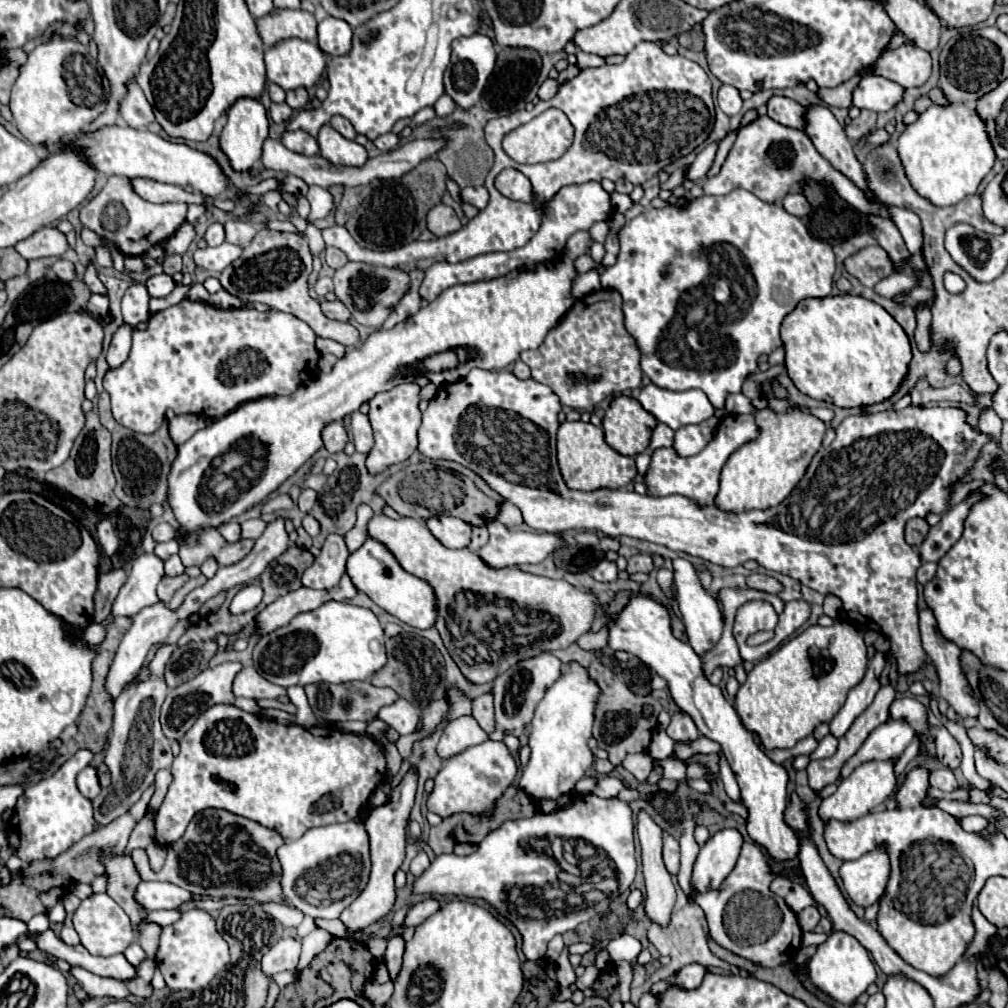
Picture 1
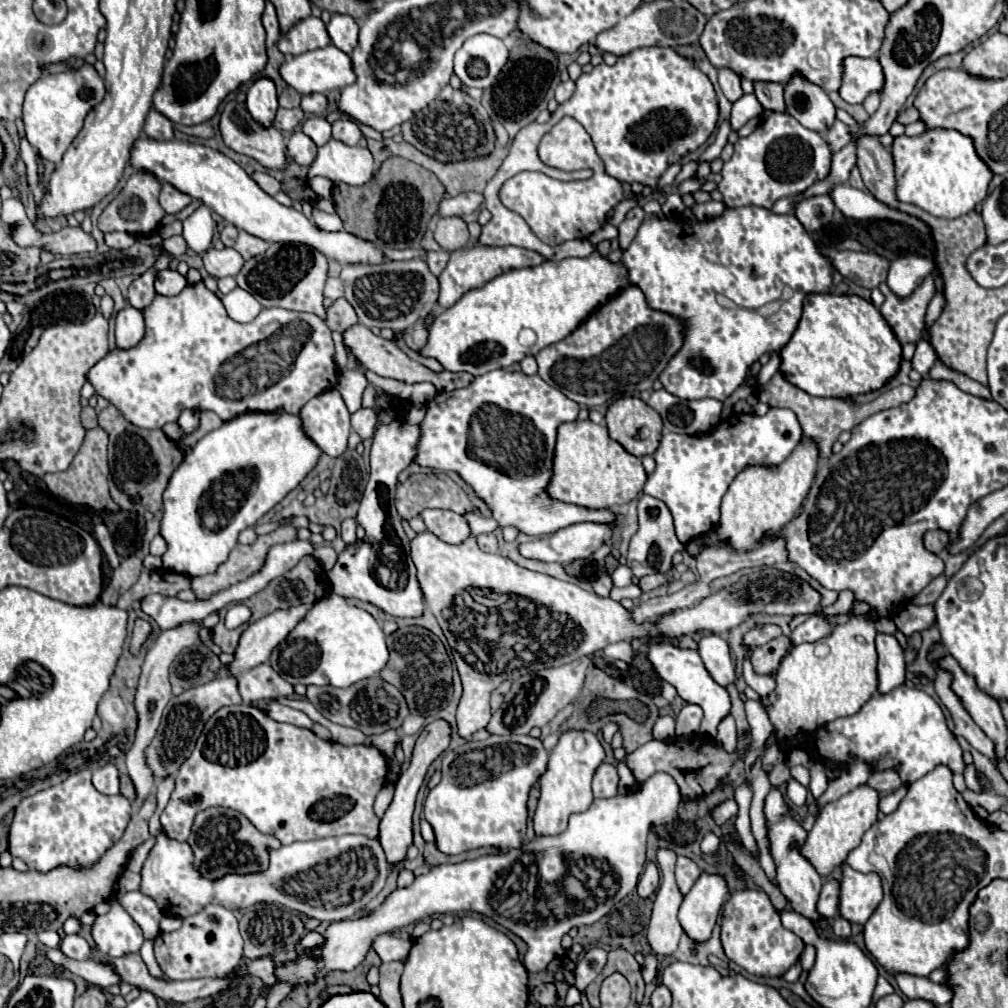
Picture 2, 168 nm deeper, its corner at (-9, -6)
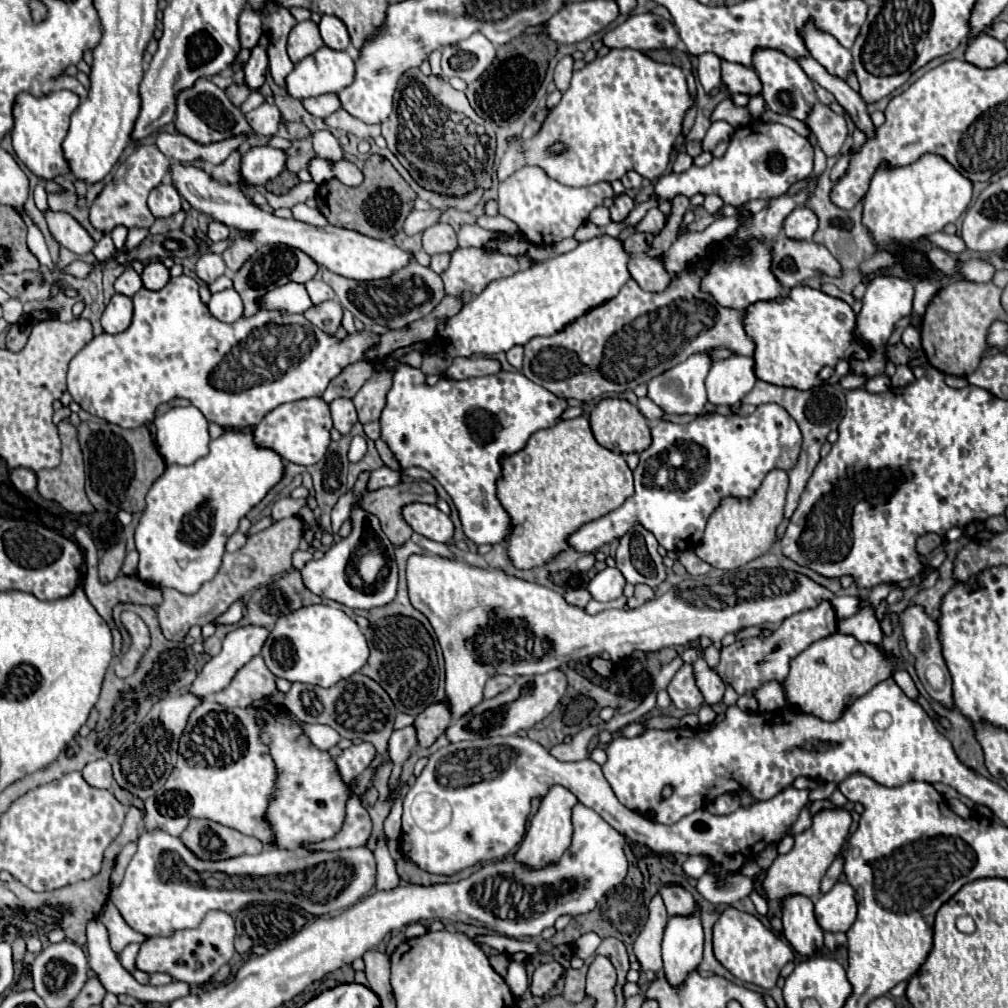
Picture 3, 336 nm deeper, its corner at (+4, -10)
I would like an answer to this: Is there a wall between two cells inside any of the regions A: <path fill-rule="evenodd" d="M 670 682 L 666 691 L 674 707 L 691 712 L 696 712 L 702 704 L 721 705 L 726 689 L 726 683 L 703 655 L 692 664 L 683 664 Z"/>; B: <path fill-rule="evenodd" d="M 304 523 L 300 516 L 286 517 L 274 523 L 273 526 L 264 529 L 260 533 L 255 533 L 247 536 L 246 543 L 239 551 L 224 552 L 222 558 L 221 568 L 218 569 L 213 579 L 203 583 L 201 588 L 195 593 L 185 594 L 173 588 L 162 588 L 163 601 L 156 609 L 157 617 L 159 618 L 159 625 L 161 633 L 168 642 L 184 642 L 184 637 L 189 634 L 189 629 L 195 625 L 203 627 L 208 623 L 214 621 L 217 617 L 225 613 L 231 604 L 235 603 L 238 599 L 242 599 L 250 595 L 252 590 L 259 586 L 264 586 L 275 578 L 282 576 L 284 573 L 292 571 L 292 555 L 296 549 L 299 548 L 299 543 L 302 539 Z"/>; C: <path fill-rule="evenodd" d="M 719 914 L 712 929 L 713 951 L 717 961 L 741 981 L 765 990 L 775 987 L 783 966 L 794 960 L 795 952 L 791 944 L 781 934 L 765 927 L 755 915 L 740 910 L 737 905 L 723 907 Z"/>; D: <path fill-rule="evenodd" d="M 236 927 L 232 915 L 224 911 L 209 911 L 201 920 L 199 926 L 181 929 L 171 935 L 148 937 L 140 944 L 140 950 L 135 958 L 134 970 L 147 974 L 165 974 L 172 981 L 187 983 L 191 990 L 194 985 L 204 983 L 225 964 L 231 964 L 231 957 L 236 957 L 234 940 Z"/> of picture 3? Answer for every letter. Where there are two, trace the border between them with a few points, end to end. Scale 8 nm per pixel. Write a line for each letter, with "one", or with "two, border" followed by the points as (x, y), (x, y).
A: two, border (692, 664), (691, 670), (694, 682), (702, 695), (704, 703)
B: one
C: one
D: one

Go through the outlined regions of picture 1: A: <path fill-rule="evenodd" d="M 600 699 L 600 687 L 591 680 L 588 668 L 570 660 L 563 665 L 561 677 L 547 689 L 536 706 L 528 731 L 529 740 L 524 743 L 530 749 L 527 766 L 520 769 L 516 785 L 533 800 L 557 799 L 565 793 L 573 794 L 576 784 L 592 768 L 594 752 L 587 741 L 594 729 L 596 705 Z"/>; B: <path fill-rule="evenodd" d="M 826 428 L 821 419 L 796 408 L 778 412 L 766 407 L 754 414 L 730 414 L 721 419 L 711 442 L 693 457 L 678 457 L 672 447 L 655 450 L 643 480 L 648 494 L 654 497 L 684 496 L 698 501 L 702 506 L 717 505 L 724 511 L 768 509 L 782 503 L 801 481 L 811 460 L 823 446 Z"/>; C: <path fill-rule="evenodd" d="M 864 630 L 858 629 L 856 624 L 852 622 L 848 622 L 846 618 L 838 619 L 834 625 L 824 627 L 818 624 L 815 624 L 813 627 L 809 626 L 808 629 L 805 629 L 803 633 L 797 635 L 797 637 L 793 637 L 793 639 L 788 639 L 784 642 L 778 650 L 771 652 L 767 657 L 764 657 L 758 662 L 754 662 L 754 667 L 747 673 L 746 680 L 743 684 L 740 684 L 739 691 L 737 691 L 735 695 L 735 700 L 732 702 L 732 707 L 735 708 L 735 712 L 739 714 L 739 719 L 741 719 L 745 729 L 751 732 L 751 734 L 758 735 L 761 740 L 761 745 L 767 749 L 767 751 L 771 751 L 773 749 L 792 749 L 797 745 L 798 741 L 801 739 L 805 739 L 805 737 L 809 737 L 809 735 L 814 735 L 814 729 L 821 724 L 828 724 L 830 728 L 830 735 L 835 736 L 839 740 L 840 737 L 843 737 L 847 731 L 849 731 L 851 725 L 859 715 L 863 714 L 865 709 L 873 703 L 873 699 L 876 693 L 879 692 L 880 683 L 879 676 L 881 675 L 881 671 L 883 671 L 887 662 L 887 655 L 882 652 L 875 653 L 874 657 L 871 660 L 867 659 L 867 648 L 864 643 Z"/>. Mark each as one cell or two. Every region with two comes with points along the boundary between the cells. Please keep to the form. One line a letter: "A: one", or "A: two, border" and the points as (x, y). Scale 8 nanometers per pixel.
A: one
B: two, border (754, 414), (757, 435), (755, 438), (741, 444), (722, 465), (714, 503)
C: two, border (868, 660), (864, 675), (847, 693), (844, 702), (828, 723)

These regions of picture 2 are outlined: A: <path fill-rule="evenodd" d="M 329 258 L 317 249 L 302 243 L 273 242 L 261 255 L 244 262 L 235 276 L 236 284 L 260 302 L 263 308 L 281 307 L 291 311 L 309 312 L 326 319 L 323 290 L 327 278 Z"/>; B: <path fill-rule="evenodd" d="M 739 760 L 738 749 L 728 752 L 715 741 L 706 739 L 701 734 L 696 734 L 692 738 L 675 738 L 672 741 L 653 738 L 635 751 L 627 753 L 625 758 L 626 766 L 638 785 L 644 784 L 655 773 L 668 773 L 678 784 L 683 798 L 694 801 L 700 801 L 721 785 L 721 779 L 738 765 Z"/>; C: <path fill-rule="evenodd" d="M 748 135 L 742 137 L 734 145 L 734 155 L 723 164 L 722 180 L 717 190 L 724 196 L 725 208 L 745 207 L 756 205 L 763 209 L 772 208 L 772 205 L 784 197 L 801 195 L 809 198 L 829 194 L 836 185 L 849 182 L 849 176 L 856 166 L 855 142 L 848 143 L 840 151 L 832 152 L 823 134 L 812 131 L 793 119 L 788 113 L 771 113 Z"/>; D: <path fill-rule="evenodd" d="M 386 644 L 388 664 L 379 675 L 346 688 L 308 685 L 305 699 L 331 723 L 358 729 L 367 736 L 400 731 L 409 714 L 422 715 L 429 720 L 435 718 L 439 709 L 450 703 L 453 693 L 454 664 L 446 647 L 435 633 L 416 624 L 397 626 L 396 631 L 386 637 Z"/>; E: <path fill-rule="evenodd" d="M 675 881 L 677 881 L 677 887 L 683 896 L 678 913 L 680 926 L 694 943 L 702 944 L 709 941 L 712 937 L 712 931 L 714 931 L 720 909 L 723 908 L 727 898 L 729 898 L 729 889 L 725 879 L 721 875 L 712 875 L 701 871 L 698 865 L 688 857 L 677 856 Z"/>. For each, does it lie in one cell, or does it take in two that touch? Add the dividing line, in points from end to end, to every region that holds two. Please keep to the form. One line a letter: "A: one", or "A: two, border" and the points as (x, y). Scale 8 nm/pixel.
A: one
B: one
C: two, border (833, 152), (827, 175), (798, 194)
D: two, border (379, 675), (399, 690), (410, 713)
E: two, border (702, 871), (691, 886), (691, 889), (683, 896)

